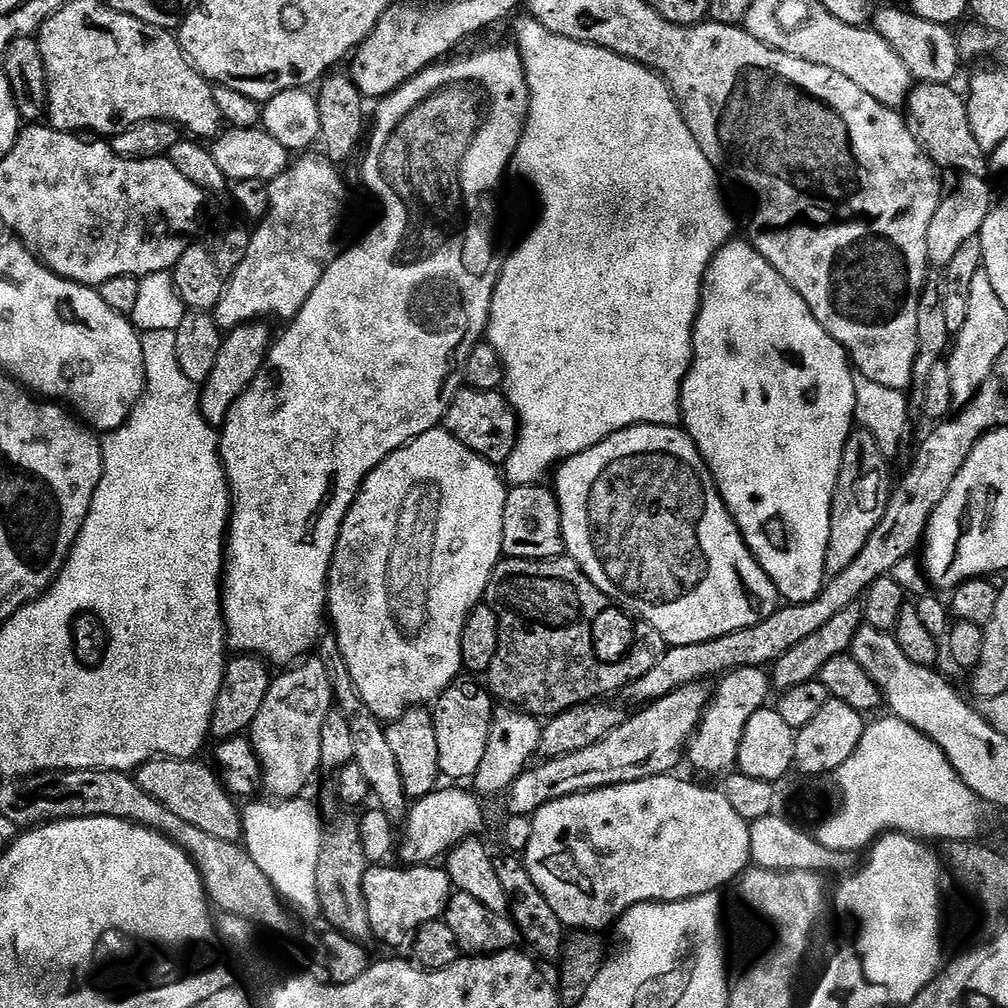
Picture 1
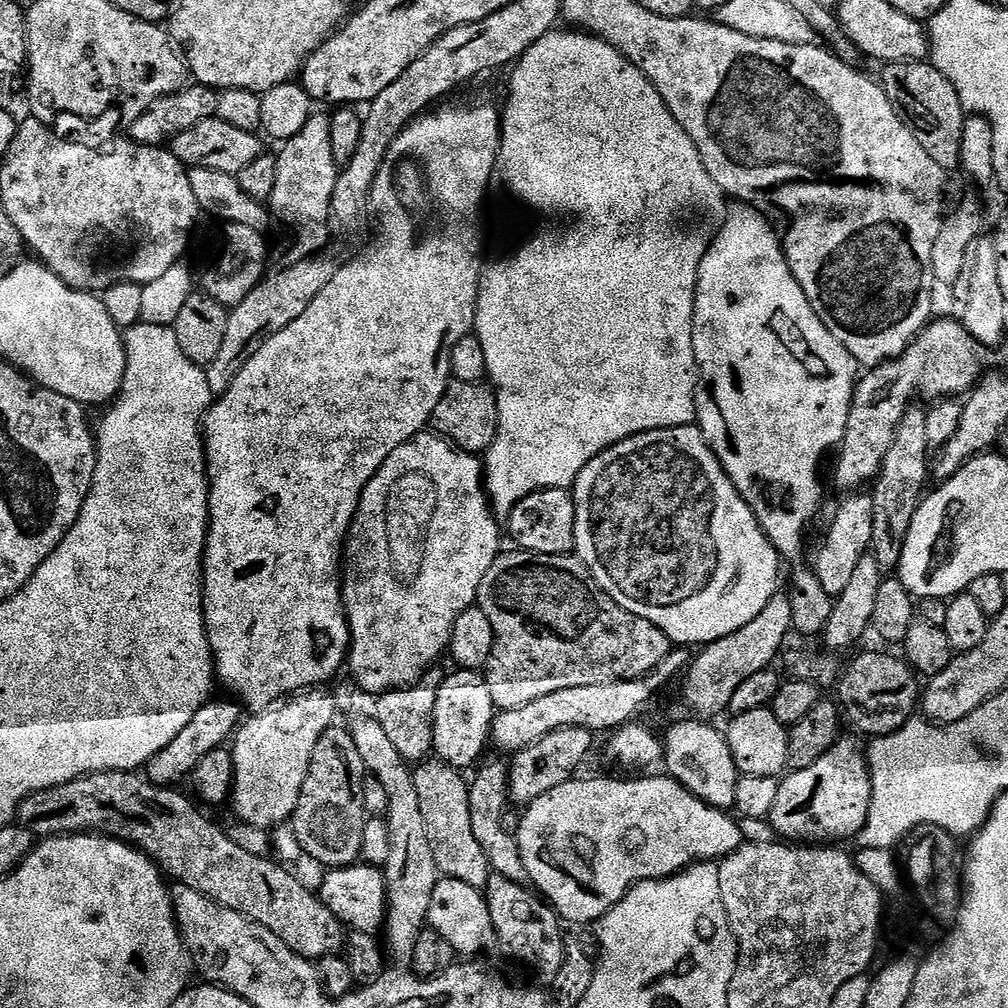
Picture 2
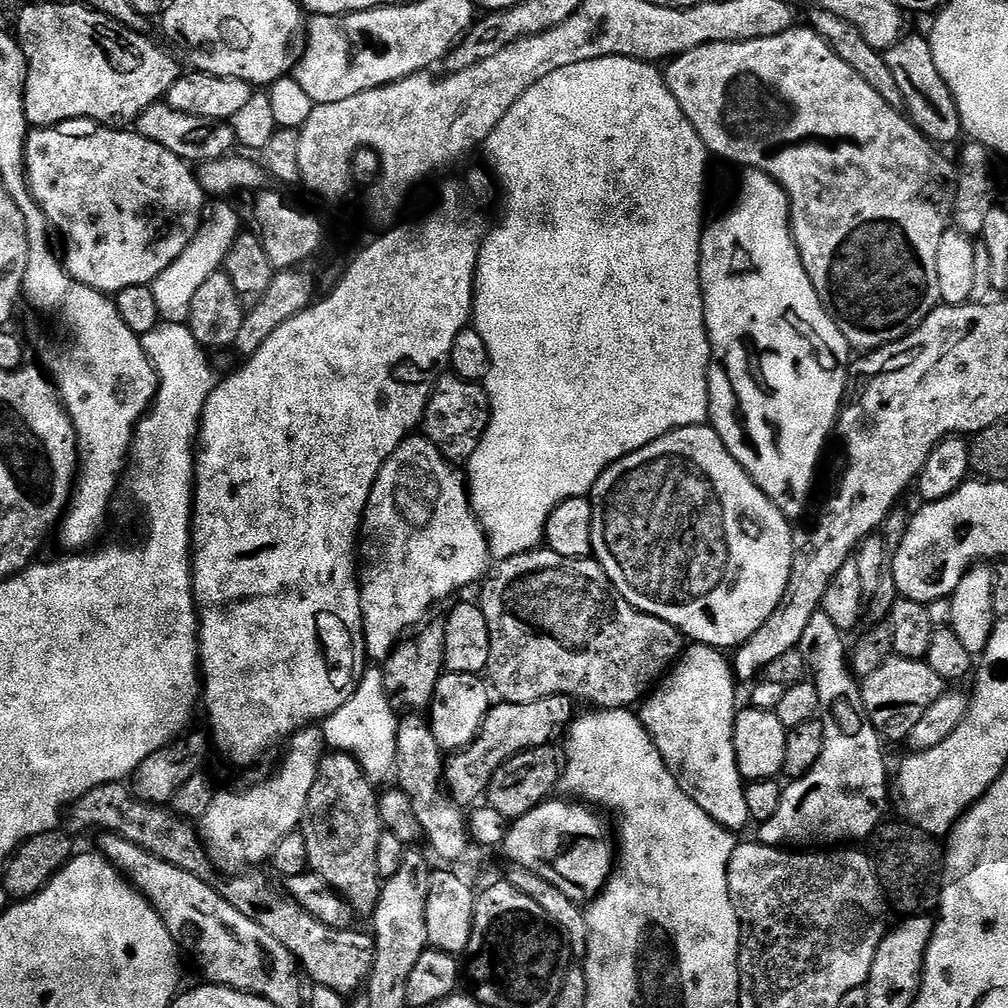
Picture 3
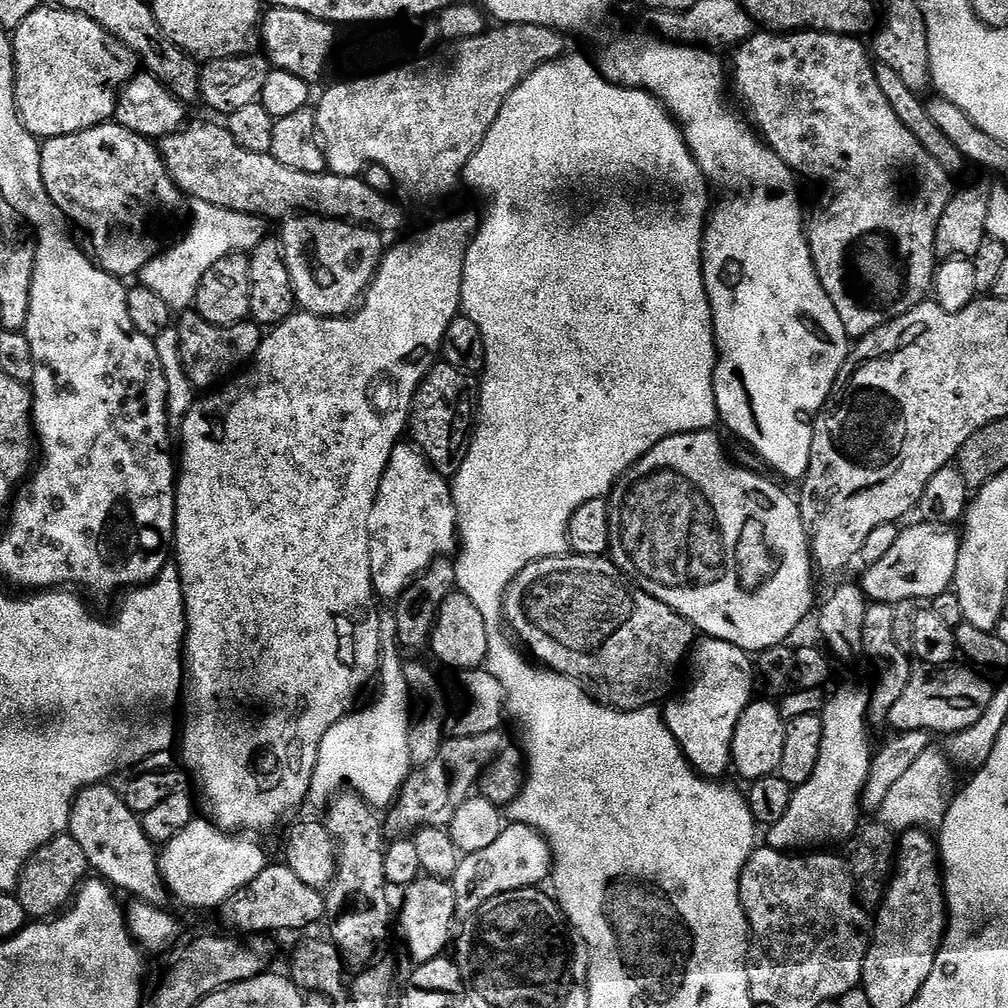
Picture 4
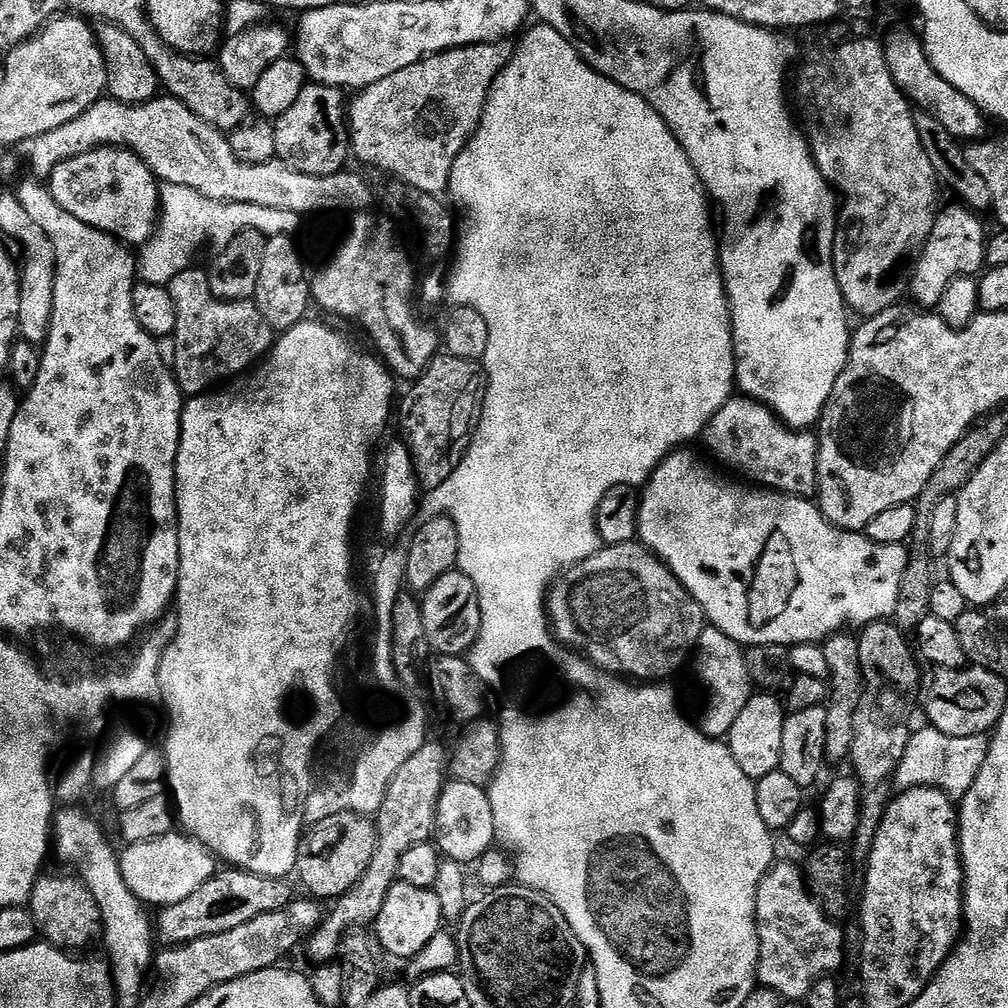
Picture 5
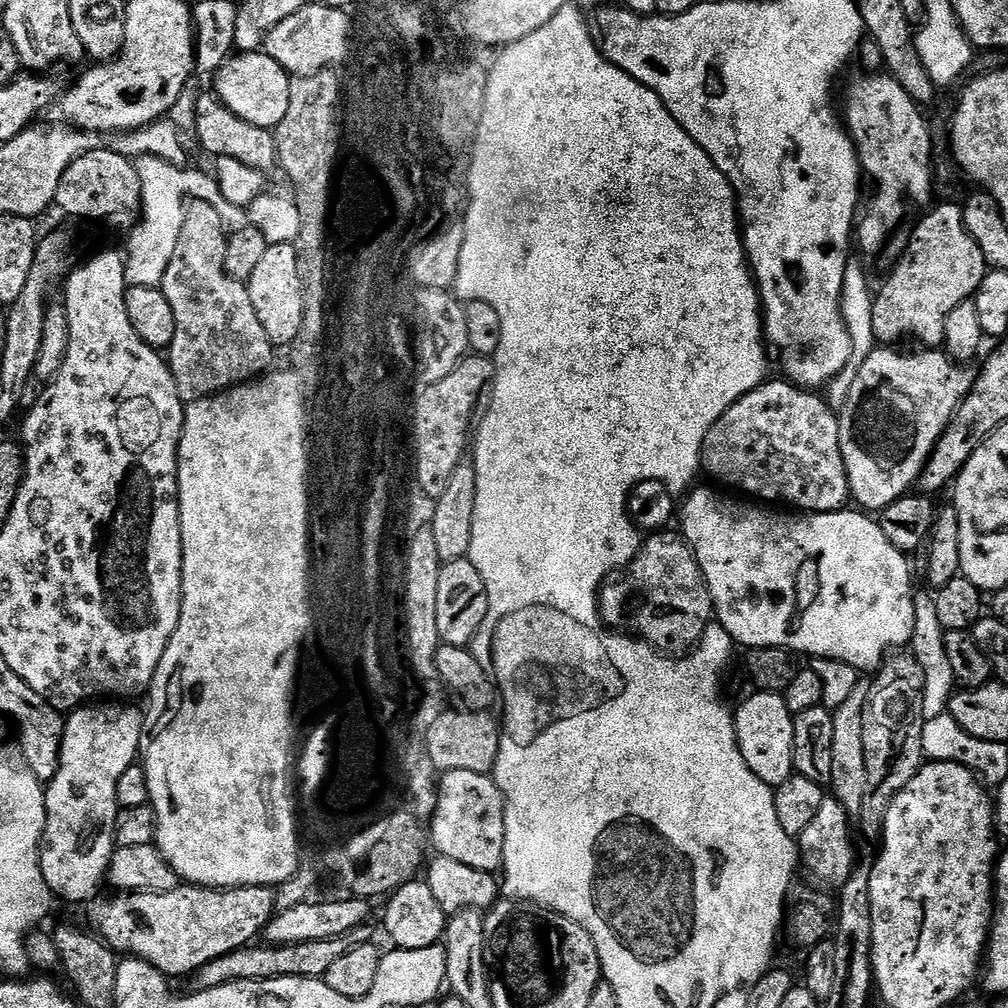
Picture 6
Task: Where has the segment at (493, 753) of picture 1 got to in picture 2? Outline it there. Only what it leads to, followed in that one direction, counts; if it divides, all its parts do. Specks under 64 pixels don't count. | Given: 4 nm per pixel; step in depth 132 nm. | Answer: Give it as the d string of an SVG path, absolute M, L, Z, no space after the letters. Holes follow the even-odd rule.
M492 762L482 767L469 783L470 821L476 841L482 847L491 871L498 876L514 881L515 884L528 880L528 871L522 862L521 850L515 836L505 834L502 816L509 807L508 767L502 762Z

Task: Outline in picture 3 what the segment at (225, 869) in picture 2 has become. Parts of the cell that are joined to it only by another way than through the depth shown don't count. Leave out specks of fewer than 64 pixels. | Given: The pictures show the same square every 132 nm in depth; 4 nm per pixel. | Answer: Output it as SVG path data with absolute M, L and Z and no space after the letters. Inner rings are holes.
M124 782L103 784L82 794L67 809L66 828L72 834L97 828L97 833L121 836L134 842L134 846L140 846L142 850L195 876L208 878L214 872L212 862L208 859L208 852L200 840L199 831L189 821L183 820L167 807L142 802ZM260 870L241 872L225 879L223 881L225 884L219 885L218 890L224 895L226 902L230 902L230 906L234 906L234 910L246 914L246 918L250 918L250 922L258 922L258 926L262 926L262 930L266 930L266 934L271 934L275 940L282 942L282 946L286 946L286 950L290 950L292 957L306 973L307 979L308 976L312 979L313 985L330 986L334 990L338 990L345 998L361 991L372 974L372 964L376 960L375 939L367 931L364 933L356 932L357 930L352 928L331 928L318 922L318 918L306 914L302 910L302 906L298 906L298 902L292 900L291 895L284 893L283 896L262 873L263 871Z

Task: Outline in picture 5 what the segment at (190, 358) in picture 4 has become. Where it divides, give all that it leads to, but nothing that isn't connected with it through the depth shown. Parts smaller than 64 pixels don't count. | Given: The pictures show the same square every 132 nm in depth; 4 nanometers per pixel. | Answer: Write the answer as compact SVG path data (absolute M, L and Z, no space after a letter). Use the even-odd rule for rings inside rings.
M196 266L182 270L182 274L175 276L166 287L170 298L174 298L174 310L178 310L178 322L174 333L176 357L170 367L175 375L176 384L185 397L205 395L209 390L247 373L253 365L267 357L274 343L274 333L272 327L262 318L255 299L219 300L210 290L207 271Z

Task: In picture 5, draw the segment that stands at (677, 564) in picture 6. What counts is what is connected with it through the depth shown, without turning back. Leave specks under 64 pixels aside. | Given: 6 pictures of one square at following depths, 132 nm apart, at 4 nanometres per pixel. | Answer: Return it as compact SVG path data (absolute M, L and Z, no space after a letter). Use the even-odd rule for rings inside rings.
M629 542L627 544L609 544L601 547L599 552L584 560L580 564L575 564L563 573L562 578L557 579L553 583L546 597L546 612L550 617L550 628L554 633L555 639L559 641L565 649L577 648L580 652L585 652L594 663L597 664L599 671L604 674L611 674L617 678L627 678L632 682L668 682L672 675L683 666L689 663L690 657L695 653L696 644L700 640L702 630L706 627L706 617L702 606L693 596L686 590L686 586L682 586L682 582L678 582L678 578L669 570L664 561L658 559L654 553L645 548L639 542Z

